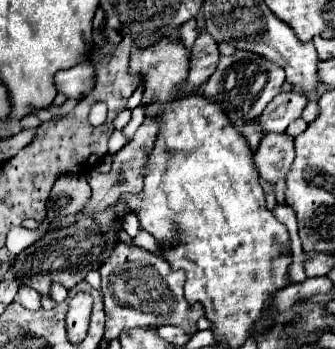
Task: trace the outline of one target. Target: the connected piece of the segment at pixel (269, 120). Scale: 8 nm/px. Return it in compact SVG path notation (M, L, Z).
M300 89L278 93L278 97L260 115L260 125L264 133L284 133L286 127L302 115L306 103L308 97L306 93L300 93Z

